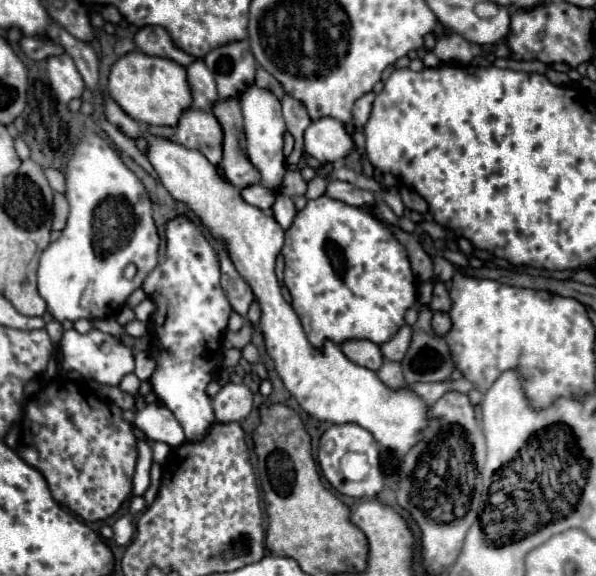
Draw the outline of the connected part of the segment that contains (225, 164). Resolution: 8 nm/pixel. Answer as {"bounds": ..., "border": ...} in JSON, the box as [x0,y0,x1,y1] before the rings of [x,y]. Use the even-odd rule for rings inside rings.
{"bounds":[214,99,260,189],"border":[[[220,99],[214,105],[214,115],[224,129],[222,169],[226,179],[236,189],[246,189],[260,183],[258,169],[248,161],[248,155],[244,153],[244,119],[238,99]]]}

